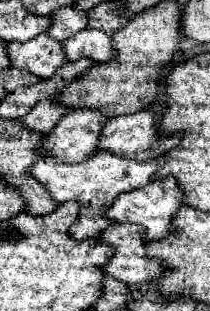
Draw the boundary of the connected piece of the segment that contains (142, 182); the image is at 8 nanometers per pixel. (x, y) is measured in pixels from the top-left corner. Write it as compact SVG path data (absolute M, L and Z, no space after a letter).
M96 152L94 156L90 156L88 160L78 162L78 164L64 164L64 162L54 160L54 158L38 160L30 168L30 176L36 178L50 192L50 196L56 202L74 200L74 202L80 204L78 220L76 220L76 224L70 226L68 234L74 240L86 240L86 238L96 238L106 226L112 224L110 220L106 220L102 216L102 210L106 210L118 194L134 190L138 186L146 186L150 182L150 176L160 168L162 162L164 162L164 158L154 158L154 160L148 160L148 162L136 162L136 160L118 158L110 152Z

